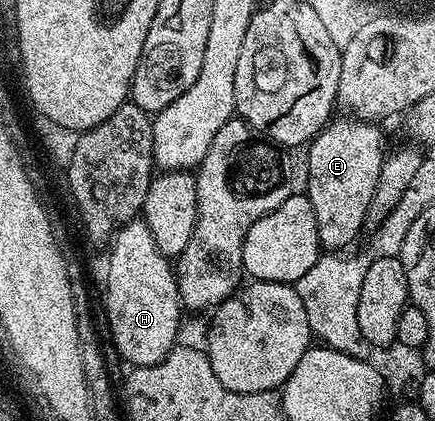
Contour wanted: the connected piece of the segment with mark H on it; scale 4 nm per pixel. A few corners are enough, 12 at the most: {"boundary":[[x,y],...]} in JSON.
{"boundary":[[142,220],[116,229],[107,326],[132,367],[177,345],[172,263]]}

